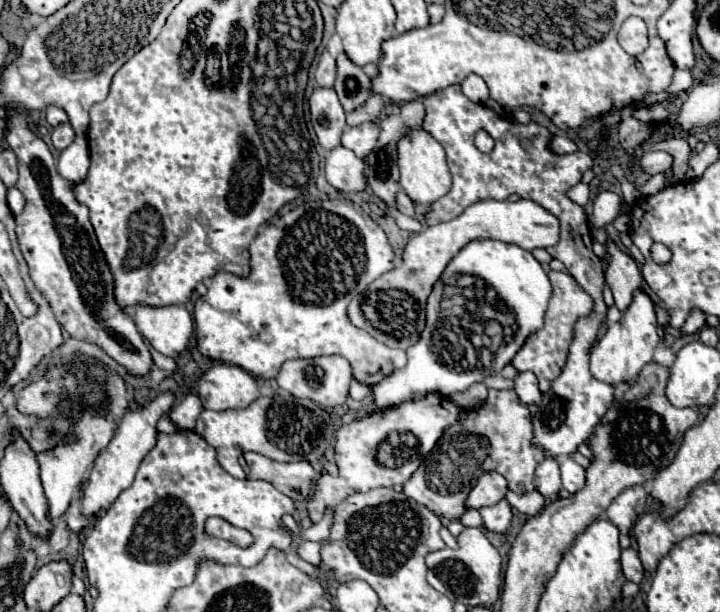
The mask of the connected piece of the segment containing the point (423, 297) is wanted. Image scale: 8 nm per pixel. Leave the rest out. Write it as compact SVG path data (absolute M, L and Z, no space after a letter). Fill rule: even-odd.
M487 199L469 205L453 221L439 223L423 229L421 233L415 233L403 249L403 263L375 279L365 293L351 301L351 323L365 329L387 347L409 349L415 345L415 341L419 341L419 333L425 329L425 305L435 281L441 277L447 263L469 241L475 239L499 239L521 249L551 247L559 241L559 221L555 215L529 199L519 199L515 203Z

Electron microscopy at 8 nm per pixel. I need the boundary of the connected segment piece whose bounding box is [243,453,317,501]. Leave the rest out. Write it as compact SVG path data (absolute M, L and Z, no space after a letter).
M245 453L243 457L249 465L249 479L265 479L293 501L305 501L309 485L317 477L317 471L309 465L309 461L277 463L259 453Z

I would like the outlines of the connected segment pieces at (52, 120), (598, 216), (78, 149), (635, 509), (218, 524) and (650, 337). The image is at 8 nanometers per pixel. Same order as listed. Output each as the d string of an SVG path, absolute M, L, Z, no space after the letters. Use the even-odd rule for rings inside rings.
M51 105L51 107L47 107L47 121L49 121L51 127L55 127L55 125L61 125L61 123L67 123L69 119L67 119L67 113L63 109Z
M599 193L593 205L593 215L591 215L591 229L603 229L607 223L611 223L619 215L621 203L619 197L613 193Z
M75 137L75 141L61 151L57 161L57 171L71 183L79 183L87 177L89 169L89 145L85 137Z
M643 485L627 487L607 507L607 517L621 529L621 549L629 547L629 529L647 507L647 491Z
M211 517L205 525L205 533L211 535L211 537L223 537L223 527L225 527L225 521L219 519L219 517Z
M637 289L633 293L631 305L625 309L621 319L609 325L605 335L597 341L597 349L593 347L591 373L595 379L613 385L617 385L619 381L631 381L653 359L657 345L659 345L659 335L657 335L657 317L655 317L653 301L645 289Z

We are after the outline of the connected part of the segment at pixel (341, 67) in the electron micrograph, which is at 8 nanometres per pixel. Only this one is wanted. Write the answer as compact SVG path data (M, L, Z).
M339 53L337 57L335 91L345 111L353 111L371 97L371 79L345 53Z

